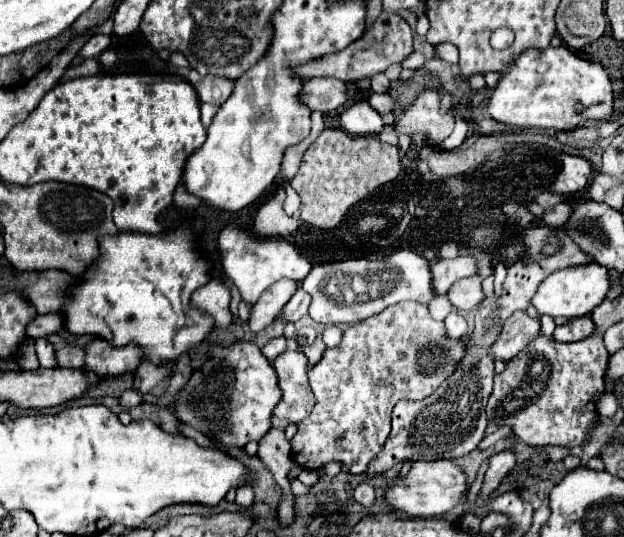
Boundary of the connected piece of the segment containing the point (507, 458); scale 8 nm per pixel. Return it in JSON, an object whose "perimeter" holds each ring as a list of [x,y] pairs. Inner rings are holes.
{"perimeter":[[[513,448],[501,450],[501,452],[497,452],[497,454],[491,456],[489,470],[487,470],[487,474],[485,474],[485,482],[483,482],[481,494],[479,494],[477,500],[475,500],[475,506],[481,506],[481,504],[489,498],[489,494],[499,486],[501,478],[513,470],[515,462],[517,462],[517,452],[515,452]]]}

